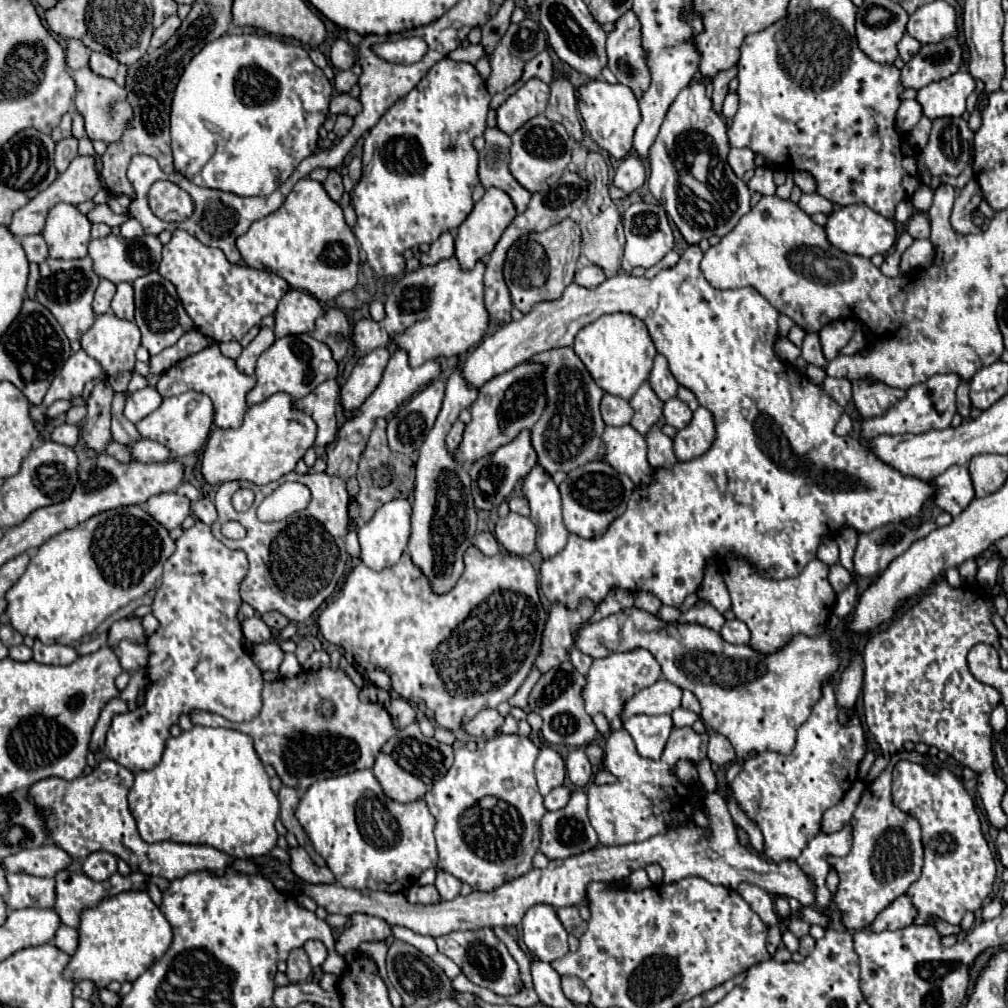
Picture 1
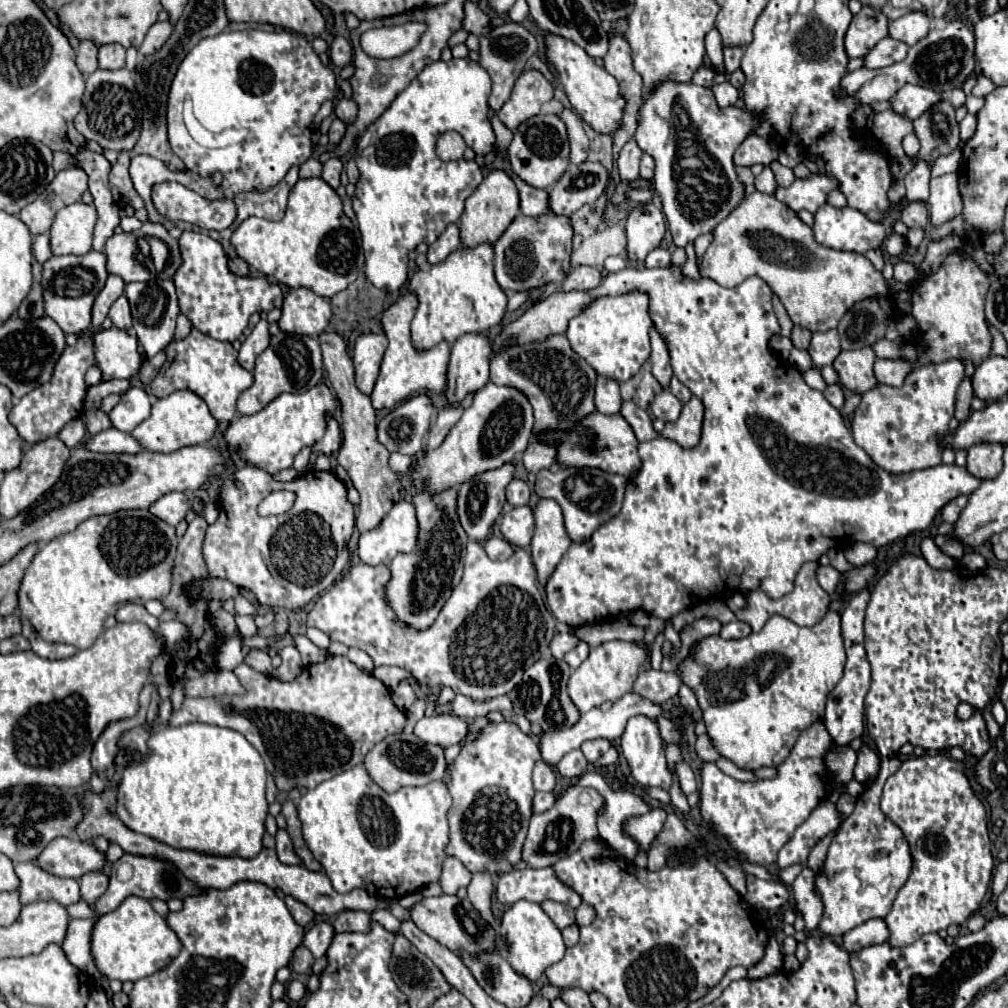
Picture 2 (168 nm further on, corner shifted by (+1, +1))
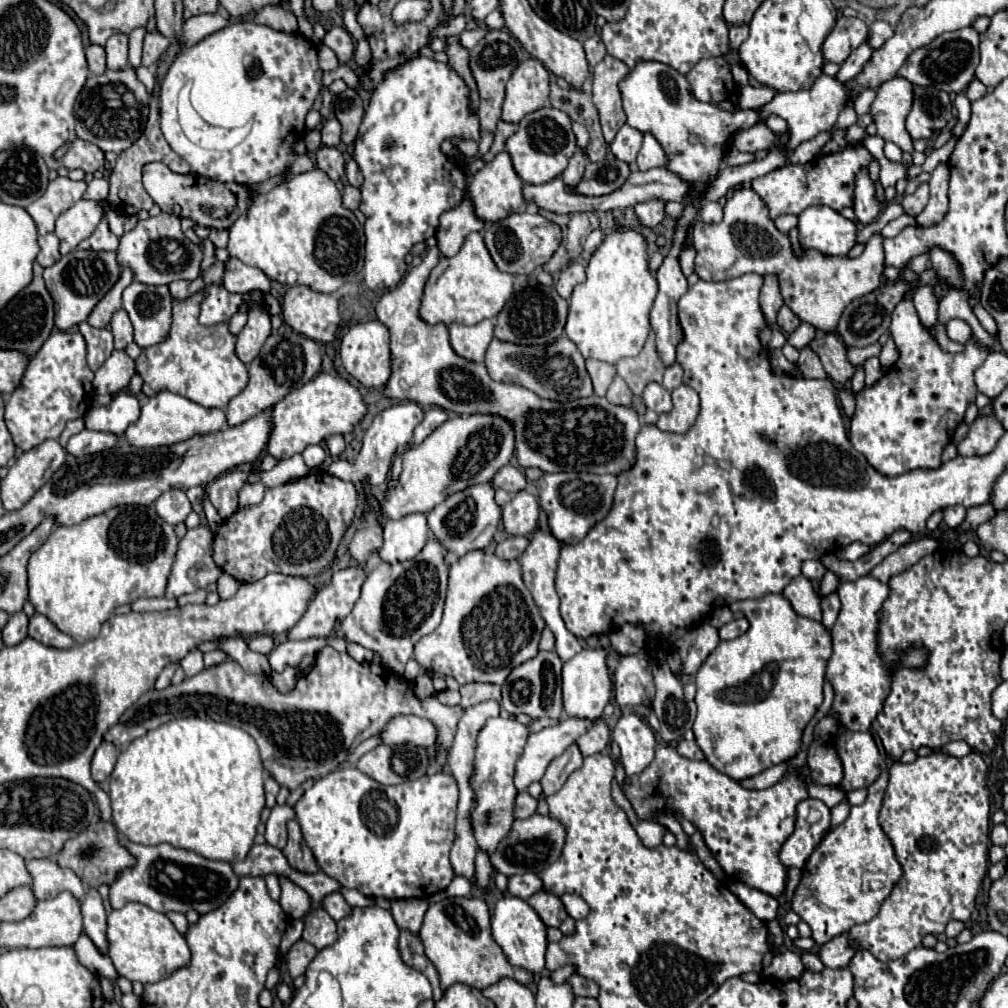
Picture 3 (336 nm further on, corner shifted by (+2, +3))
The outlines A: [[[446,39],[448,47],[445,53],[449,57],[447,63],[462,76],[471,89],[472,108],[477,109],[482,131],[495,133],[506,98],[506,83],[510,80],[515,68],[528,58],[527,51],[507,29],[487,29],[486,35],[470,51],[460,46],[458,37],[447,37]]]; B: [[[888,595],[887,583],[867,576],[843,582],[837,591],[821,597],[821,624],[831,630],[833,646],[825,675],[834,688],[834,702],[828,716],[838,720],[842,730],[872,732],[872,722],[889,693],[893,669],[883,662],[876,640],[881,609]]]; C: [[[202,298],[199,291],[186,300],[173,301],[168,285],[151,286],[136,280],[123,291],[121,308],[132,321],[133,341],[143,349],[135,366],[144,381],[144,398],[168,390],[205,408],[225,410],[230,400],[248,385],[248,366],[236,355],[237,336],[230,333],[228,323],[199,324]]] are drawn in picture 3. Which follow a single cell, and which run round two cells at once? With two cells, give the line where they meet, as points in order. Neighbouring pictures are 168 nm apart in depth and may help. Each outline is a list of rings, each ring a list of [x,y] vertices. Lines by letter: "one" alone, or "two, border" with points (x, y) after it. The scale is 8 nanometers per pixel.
A: two, border (469, 51), (469, 70), (474, 78), (478, 94), (477, 109)
B: two, border (837, 591), (840, 609), (831, 629)
C: two, border (173, 301), (168, 337), (153, 346), (142, 348)

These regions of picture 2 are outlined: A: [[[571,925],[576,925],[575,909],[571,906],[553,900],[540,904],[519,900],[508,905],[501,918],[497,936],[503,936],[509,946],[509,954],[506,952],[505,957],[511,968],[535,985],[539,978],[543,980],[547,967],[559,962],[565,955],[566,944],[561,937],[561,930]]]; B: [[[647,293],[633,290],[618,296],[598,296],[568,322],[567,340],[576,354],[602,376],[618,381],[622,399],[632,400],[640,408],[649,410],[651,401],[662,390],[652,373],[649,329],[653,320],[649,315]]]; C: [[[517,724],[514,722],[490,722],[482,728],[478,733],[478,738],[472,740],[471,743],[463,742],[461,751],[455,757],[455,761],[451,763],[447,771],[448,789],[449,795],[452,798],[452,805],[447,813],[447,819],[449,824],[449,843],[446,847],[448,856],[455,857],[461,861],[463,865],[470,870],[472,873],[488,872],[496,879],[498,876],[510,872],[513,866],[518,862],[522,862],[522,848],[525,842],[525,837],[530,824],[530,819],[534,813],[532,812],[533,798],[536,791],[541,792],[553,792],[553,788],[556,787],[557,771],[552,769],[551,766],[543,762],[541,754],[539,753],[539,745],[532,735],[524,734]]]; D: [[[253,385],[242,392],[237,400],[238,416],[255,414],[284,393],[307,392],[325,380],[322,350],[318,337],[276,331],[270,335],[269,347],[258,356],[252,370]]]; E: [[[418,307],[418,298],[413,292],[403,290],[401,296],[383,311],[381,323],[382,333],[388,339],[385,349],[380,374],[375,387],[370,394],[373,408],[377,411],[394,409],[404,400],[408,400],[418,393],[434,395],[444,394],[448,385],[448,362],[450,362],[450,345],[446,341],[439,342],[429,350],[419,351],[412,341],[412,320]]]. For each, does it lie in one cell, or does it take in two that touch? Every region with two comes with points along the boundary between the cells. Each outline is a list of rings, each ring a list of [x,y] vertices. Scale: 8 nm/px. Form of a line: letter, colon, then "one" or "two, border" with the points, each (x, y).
A: two, border (540, 904), (544, 913), (560, 931)
B: two, border (649, 359), (635, 373), (618, 382)
C: two, border (540, 759), (534, 764), (531, 773), (532, 785), (535, 791)
D: one
E: one

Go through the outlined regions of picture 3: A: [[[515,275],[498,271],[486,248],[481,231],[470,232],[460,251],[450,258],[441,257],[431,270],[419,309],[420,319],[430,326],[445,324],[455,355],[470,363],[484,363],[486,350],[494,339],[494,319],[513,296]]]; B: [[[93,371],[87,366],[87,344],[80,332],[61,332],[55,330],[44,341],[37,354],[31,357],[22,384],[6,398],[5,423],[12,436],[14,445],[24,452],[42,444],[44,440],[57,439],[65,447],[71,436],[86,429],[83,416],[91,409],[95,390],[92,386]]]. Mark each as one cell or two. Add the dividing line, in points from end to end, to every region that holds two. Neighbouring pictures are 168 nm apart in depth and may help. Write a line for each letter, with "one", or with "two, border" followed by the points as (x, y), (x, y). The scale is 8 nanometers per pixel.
A: two, border (493, 320), (486, 318), (471, 325), (454, 322), (447, 327)
B: two, border (82, 417), (70, 420), (63, 427), (57, 439)

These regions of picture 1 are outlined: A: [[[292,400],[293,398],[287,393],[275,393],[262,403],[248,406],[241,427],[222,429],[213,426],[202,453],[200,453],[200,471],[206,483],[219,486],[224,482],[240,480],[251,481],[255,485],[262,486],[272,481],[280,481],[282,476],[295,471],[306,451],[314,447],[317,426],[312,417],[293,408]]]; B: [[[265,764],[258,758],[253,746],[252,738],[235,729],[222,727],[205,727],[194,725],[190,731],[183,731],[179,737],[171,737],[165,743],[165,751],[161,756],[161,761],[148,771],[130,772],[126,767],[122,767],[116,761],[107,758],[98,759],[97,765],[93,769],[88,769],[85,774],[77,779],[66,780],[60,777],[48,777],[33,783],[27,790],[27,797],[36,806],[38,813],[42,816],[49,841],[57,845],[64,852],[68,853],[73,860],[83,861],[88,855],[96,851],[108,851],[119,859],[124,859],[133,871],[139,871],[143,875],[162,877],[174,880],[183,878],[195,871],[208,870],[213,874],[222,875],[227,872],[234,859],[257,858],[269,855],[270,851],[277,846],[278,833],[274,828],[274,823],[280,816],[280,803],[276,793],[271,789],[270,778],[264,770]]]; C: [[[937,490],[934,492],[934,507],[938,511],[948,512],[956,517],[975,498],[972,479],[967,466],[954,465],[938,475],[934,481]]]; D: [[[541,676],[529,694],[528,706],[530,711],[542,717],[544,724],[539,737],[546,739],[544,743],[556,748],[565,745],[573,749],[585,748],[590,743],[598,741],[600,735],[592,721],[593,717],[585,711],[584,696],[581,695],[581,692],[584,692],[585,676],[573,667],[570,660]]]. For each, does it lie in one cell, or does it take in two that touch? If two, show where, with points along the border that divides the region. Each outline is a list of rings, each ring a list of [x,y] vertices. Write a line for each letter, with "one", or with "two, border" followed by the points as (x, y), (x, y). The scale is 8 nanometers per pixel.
A: one
B: two, border (135, 776), (126, 800), (136, 828), (147, 842), (171, 840), (208, 844), (234, 858)
C: one
D: one

